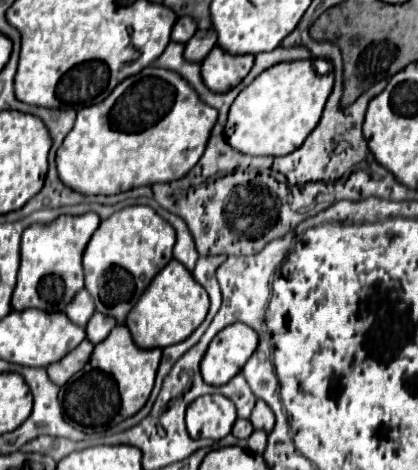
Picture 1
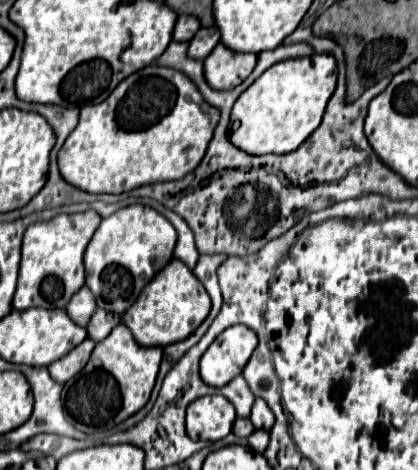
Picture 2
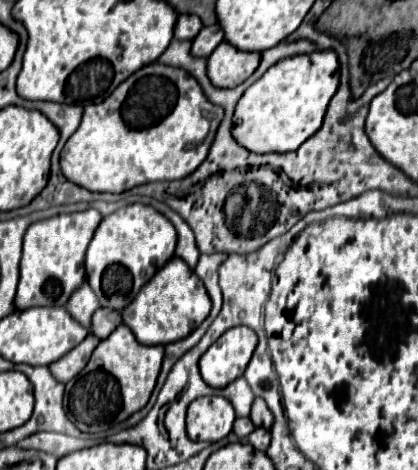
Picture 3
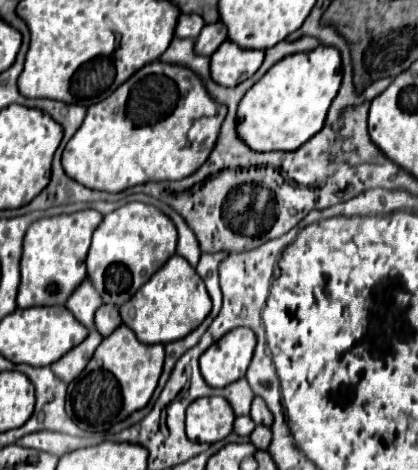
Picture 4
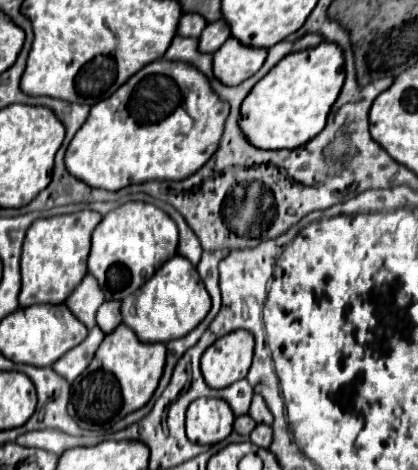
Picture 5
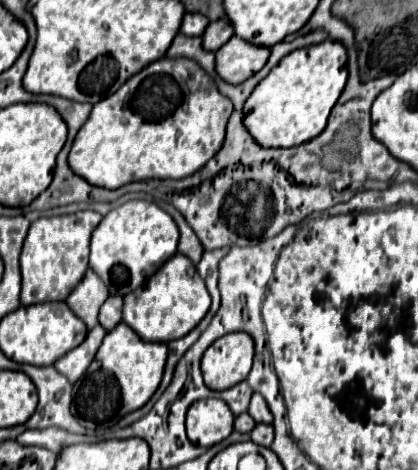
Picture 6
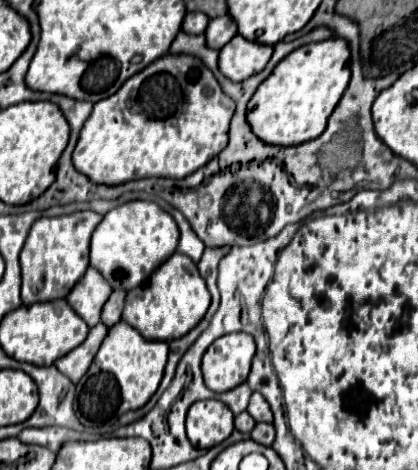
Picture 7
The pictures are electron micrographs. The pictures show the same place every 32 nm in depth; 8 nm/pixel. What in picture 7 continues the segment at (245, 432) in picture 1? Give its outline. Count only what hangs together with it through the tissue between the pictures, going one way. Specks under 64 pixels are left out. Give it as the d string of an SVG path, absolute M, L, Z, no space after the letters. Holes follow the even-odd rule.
M242 412L242 414L238 414L236 418L234 418L234 426L236 426L236 430L238 432L250 432L252 428L254 428L254 418L248 414L248 412Z

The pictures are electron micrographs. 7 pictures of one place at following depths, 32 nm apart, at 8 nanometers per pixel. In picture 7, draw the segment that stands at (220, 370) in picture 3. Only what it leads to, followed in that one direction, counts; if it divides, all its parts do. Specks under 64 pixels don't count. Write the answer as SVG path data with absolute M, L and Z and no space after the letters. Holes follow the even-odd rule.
M226 334L218 338L202 358L204 384L220 394L246 382L256 344L250 334Z

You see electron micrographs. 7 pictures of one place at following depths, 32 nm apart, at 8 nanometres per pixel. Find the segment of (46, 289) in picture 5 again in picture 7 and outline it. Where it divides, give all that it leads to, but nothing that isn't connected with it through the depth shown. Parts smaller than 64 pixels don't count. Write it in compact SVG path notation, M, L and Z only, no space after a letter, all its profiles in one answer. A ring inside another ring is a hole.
M84 210L56 218L40 218L32 224L32 232L20 252L22 266L22 302L36 304L56 298L66 298L74 284L88 268L88 248L94 228L100 224L102 214Z

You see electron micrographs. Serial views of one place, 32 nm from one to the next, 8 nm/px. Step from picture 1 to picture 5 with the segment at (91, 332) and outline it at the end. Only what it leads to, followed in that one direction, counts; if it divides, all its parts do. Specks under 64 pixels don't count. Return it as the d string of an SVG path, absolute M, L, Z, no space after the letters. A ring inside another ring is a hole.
M108 300L100 306L100 312L96 314L96 322L104 332L112 332L120 322L122 322L122 314L120 314L120 300Z

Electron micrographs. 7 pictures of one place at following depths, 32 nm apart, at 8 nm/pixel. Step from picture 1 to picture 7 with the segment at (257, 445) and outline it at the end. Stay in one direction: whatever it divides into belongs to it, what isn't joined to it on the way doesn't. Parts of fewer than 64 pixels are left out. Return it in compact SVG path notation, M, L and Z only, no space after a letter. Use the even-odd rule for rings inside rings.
M260 422L254 426L254 430L250 432L252 440L256 440L258 444L264 444L264 446L270 446L274 442L274 426L272 424L266 424L266 422Z

